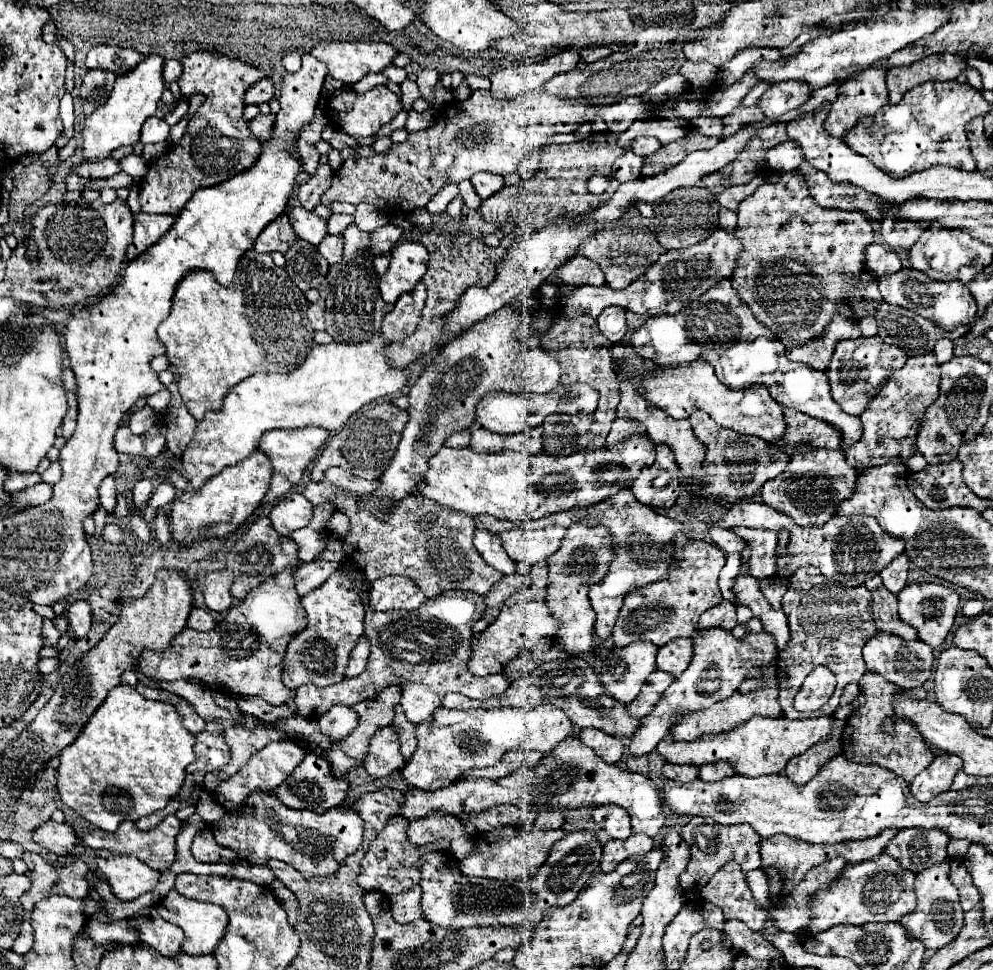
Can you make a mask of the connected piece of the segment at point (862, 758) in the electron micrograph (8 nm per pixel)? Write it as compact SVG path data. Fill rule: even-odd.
M865 672L861 682L859 682L867 702L851 714L851 718L845 722L843 734L841 734L841 744L843 744L843 756L847 760L859 762L859 764L877 764L881 768L891 770L893 774L901 776L905 782L911 782L921 770L925 770L933 758L935 752L925 744L925 740L909 726L909 722L897 722L893 718L893 694L897 694L897 686L885 682L879 674ZM887 718L893 718L893 734L881 732L881 722Z

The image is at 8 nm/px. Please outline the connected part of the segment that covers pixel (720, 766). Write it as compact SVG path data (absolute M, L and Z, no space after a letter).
M709 762L709 764L701 766L699 778L703 782L719 782L721 778L727 778L733 774L735 774L735 770L733 770L733 766L729 766L729 762Z

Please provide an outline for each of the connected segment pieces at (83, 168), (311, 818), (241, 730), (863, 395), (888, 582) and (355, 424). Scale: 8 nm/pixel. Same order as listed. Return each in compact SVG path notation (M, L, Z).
M105 158L101 162L81 162L75 172L83 178L111 178L121 172L121 166L115 158Z
M255 790L245 806L251 812L241 814L239 810L225 812L221 820L213 824L213 838L217 844L231 848L237 856L249 864L265 864L275 858L299 870L305 880L313 876L329 876L339 870L341 862L357 850L363 838L363 822L353 808L337 806L325 814L315 814L309 810L287 808L275 792Z
M231 726L227 730L227 736L225 736L225 742L227 742L229 752L231 752L231 760L221 772L209 772L205 776L205 788L213 790L221 780L235 774L247 762L247 758L251 754L255 754L257 750L261 750L265 746L265 742L283 740L283 738L287 738L283 732L271 730L271 728L267 728L267 730L265 728L249 730L245 726Z
M878 335L860 336L839 342L833 352L831 364L825 372L829 378L833 400L841 406L843 412L859 416L867 408L869 400L873 400L873 396L879 394L881 386L885 386L893 370L899 370L901 366L905 366L905 360L907 360L907 352L903 348L895 344L885 344Z
M899 554L879 576L883 578L883 584L889 592L899 594L907 586L907 568L909 568L909 558L905 554Z
M379 402L375 406L359 410L335 436L329 438L329 442L321 450L315 468L311 472L313 480L321 480L321 476L333 466L349 470L351 474L361 476L365 480L375 480L389 466L407 420L409 414L405 410L399 410L391 402Z

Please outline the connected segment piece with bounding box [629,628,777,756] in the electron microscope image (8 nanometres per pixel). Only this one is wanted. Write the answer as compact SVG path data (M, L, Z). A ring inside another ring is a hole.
M713 628L701 634L695 634L693 640L695 640L693 662L665 690L665 694L661 696L653 712L641 720L635 736L629 740L629 754L645 756L653 752L659 740L665 738L665 734L669 732L669 726L673 726L673 714L689 714L693 710L703 710L703 708L709 708L713 702L729 698L735 692L735 688L741 684L741 680L745 678L743 674L747 674L751 668L767 666L769 662L775 662L777 658L775 640L771 634L765 634L765 632L759 632L759 634L749 632L743 642L737 642L731 632Z

